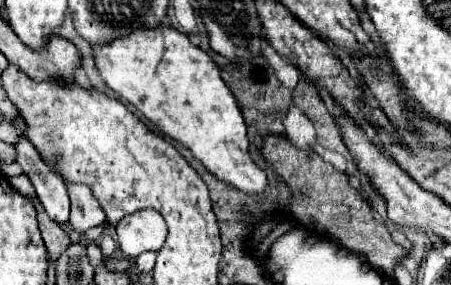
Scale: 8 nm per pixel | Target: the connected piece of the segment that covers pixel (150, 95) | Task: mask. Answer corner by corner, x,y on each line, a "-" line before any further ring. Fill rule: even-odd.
161,22
155,28
139,28
129,36
121,36
111,40
109,44
101,44
93,50
93,58
97,70
105,78
107,86
121,94
127,102
131,102
137,110
141,110
155,126
159,126
167,136
181,142
191,154
217,178
223,182
247,192
247,194
261,194
267,186
265,172
251,160
249,156
249,140
247,140
247,126
243,114
239,110
237,100
233,98
227,84
221,80
219,68
213,64
209,54
205,54
199,46
191,44
189,36

